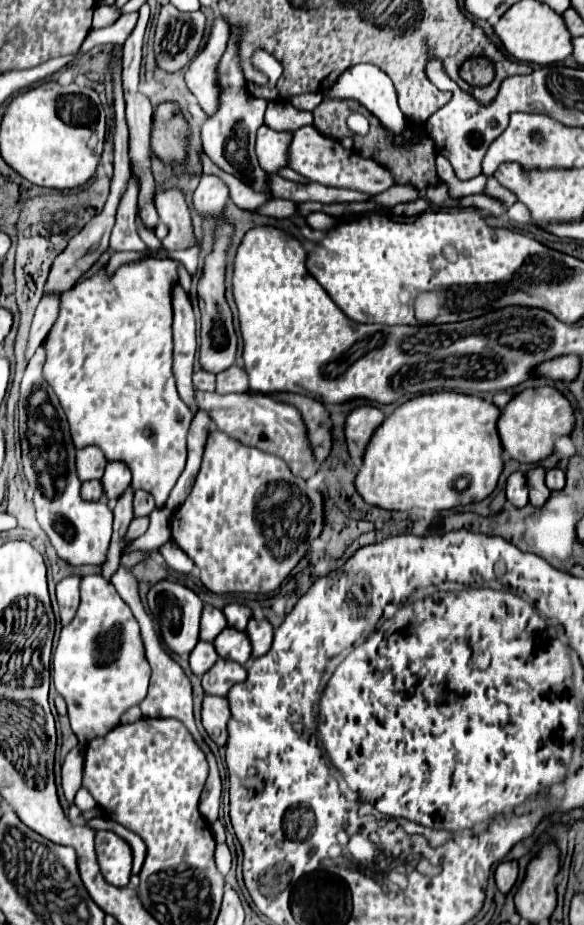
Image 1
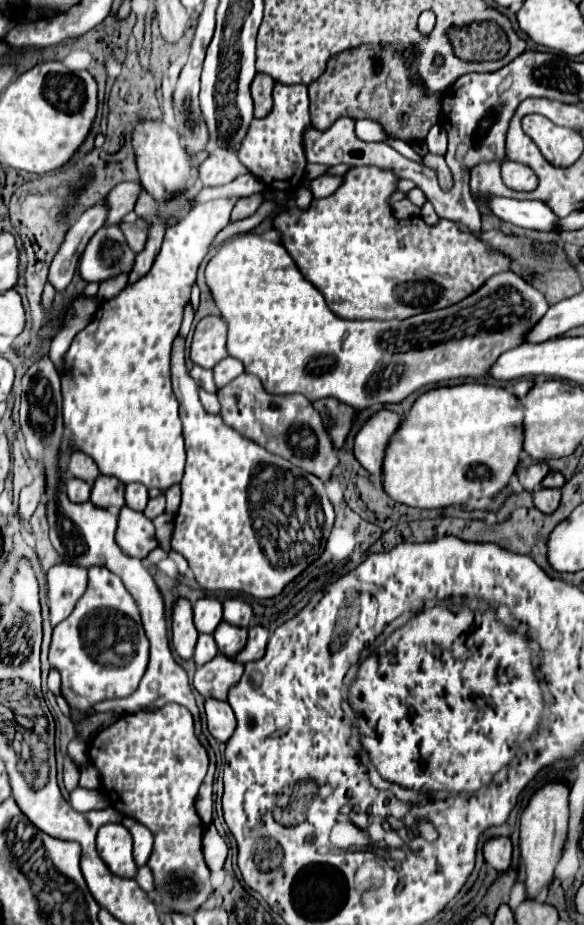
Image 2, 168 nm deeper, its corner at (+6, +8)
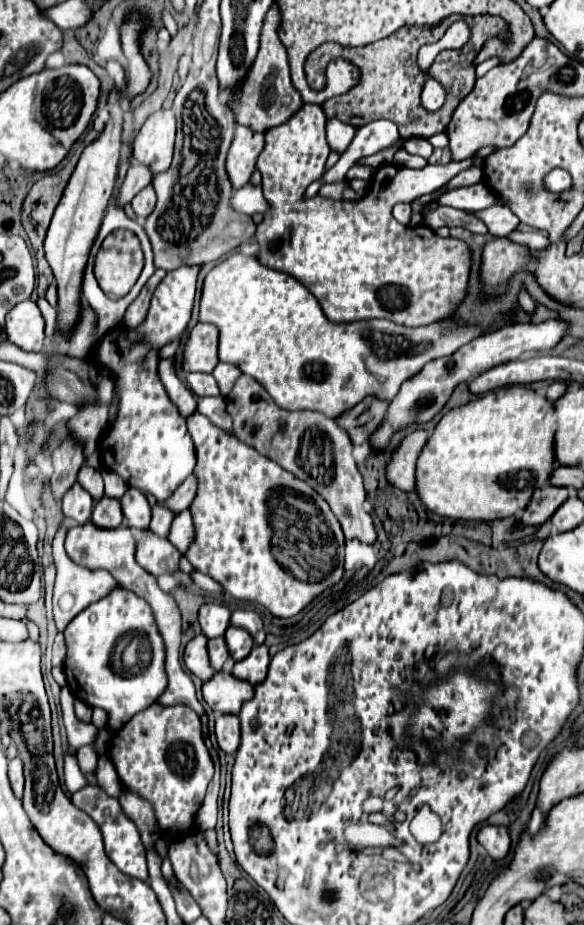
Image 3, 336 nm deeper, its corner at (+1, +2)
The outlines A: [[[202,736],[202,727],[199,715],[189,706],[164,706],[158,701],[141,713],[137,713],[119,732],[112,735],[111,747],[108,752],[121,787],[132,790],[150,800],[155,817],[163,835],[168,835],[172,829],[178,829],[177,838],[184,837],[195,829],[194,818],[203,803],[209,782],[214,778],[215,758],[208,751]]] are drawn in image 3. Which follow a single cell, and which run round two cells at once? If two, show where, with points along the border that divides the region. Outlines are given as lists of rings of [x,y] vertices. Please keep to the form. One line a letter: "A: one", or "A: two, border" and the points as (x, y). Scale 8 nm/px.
A: one

